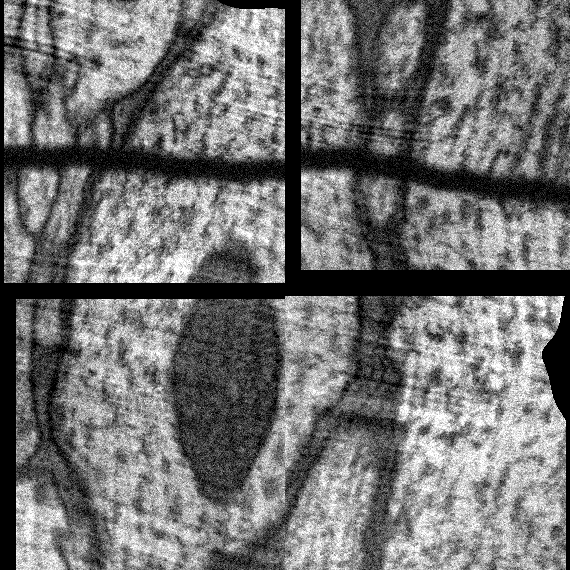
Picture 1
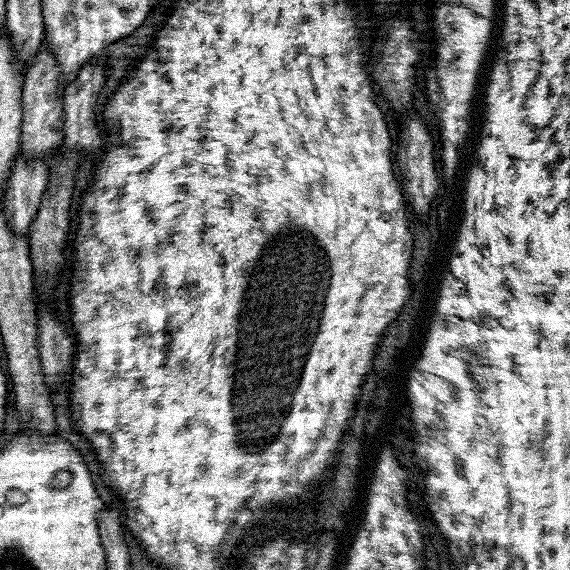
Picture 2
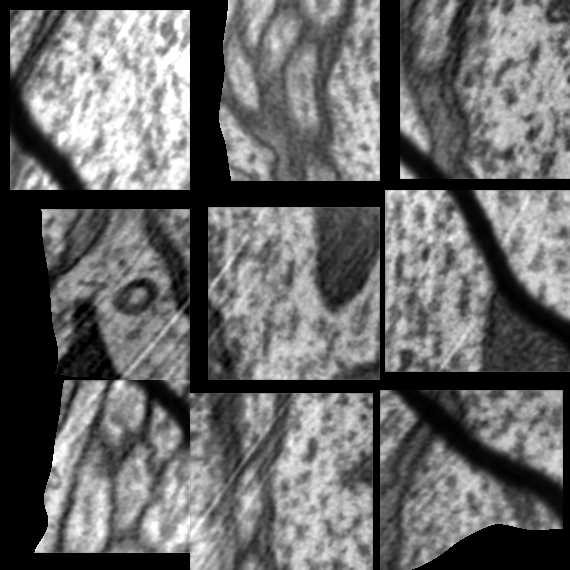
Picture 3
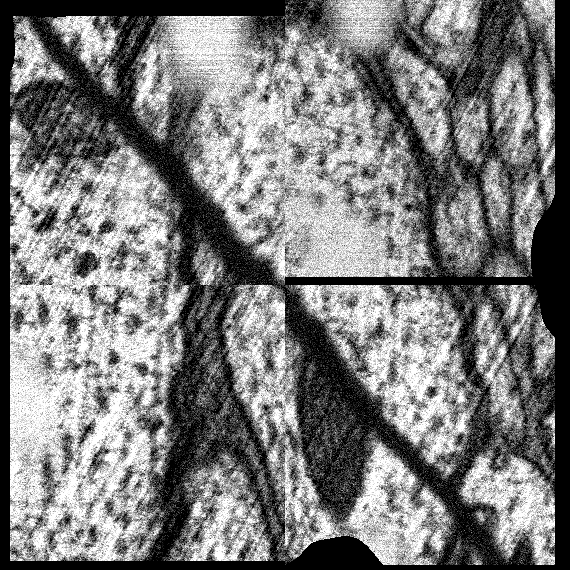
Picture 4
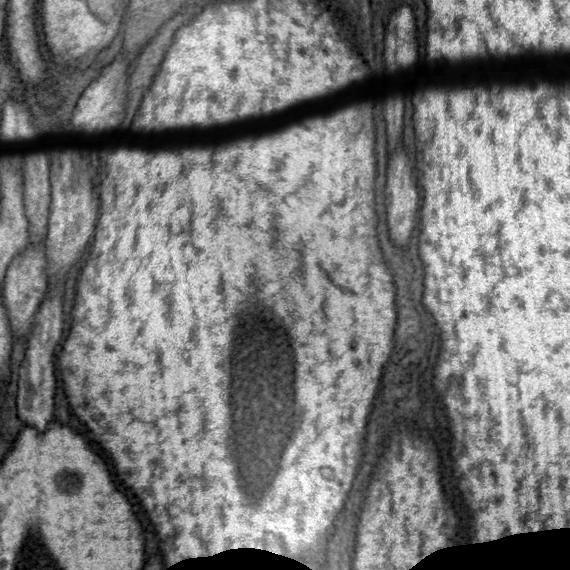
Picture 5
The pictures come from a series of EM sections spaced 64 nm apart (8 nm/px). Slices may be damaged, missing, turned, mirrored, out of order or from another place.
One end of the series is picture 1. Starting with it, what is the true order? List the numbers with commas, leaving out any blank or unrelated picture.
1, 2, 3, 4, 5

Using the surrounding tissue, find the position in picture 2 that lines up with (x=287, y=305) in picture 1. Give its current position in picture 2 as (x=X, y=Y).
(x=360, y=245)

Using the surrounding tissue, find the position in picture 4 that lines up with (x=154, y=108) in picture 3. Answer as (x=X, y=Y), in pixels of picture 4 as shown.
(x=268, y=153)

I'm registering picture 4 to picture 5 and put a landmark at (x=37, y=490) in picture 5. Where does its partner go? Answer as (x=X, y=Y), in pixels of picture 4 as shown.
(x=511, y=525)

